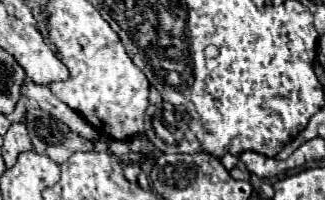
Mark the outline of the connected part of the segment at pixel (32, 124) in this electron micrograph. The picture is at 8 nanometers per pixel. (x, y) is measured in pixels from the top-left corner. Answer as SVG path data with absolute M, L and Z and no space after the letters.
M29 109L25 125L33 141L33 149L51 157L55 163L65 163L75 151L93 151L93 141L75 135L65 123L43 109Z

